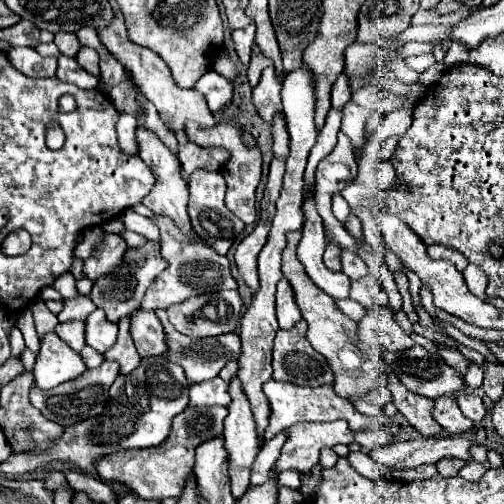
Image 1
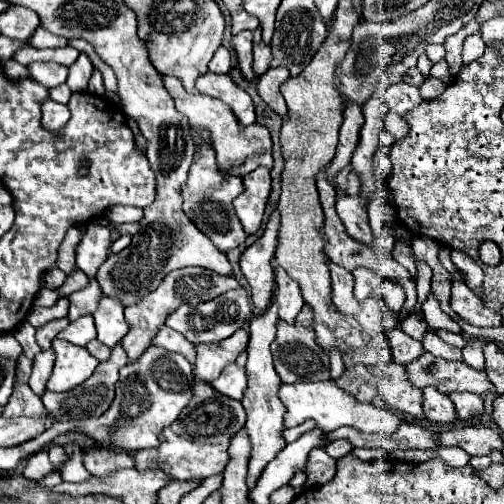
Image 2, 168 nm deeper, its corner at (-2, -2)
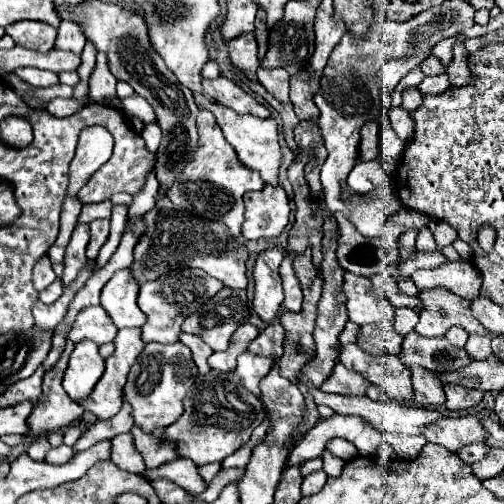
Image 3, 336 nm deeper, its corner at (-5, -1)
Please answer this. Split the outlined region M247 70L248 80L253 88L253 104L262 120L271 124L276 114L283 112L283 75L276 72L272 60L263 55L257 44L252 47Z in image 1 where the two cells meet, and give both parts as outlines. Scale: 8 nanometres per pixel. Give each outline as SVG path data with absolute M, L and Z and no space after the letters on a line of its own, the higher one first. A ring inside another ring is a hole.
M255 44L252 47L251 60L249 65L247 65L247 77L252 88L258 85L260 76L262 76L262 70L271 64L273 64L272 60L263 55L261 49Z
M273 64L262 70L258 85L253 87L253 104L262 120L273 123L278 112L283 112L281 89L283 75L276 72Z

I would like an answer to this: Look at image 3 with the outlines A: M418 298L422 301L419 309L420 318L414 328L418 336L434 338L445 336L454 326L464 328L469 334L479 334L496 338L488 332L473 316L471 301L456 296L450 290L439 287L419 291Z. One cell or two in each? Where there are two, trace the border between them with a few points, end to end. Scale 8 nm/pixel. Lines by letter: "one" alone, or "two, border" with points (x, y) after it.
A: one

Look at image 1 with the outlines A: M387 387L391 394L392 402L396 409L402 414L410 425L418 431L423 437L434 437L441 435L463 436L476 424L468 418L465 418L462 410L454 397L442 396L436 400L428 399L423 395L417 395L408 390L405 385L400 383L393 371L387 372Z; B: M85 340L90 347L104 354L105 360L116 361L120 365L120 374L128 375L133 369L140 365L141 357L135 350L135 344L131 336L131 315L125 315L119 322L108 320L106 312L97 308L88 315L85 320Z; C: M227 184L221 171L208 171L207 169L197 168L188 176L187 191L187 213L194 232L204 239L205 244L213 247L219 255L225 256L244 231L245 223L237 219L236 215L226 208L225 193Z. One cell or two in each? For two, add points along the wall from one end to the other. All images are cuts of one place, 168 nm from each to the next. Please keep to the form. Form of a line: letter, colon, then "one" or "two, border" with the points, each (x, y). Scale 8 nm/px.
A: two, border (435, 400), (431, 408), (431, 416), (439, 424), (444, 434)
B: two, border (118, 322), (115, 341), (103, 353)
C: one

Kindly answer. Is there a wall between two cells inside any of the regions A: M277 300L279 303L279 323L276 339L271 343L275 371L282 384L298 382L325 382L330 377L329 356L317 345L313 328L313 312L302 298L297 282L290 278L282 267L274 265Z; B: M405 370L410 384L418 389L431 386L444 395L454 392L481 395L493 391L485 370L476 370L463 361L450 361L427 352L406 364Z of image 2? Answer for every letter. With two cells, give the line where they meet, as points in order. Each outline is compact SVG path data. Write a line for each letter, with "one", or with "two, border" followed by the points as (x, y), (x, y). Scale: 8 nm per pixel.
A: two, border (304, 303), (291, 324), (279, 320)
B: one

